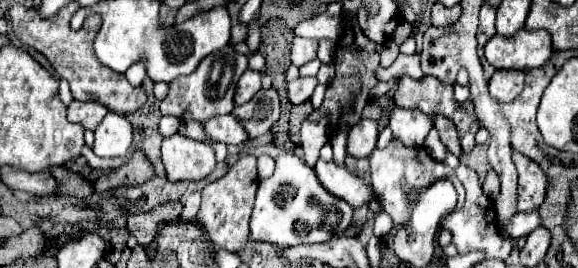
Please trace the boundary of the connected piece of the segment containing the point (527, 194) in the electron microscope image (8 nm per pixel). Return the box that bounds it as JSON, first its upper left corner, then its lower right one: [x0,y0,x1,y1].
[513,153,547,211]

